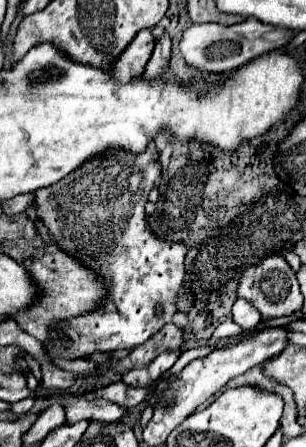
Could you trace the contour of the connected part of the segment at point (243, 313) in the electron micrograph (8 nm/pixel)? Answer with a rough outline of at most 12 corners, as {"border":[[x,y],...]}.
{"border":[[236,299],[232,319],[246,333],[258,327],[262,319],[248,301]]}

